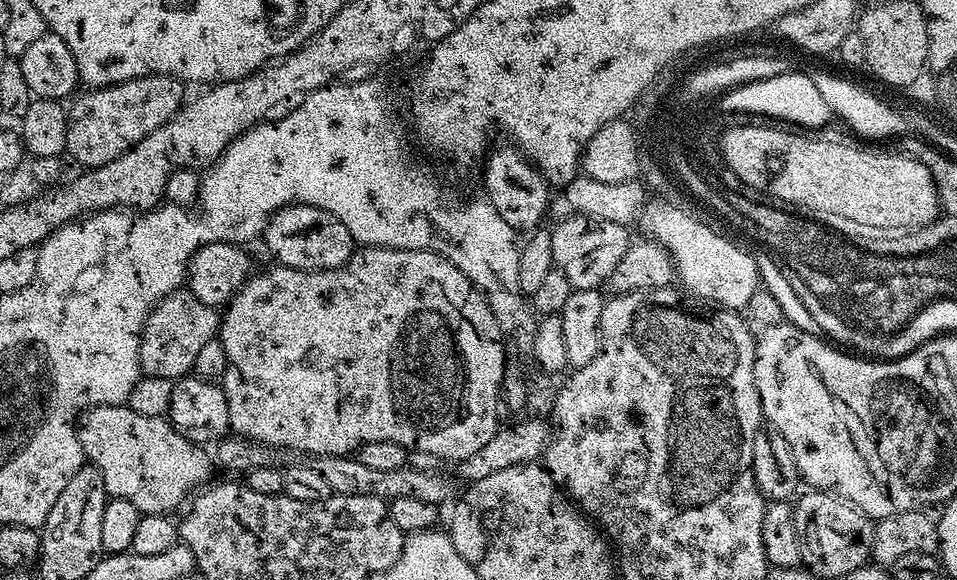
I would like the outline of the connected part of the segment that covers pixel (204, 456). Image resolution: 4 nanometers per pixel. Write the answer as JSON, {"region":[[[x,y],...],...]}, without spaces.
{"region":[[[99,404],[79,417],[76,433],[85,461],[102,474],[104,491],[111,499],[133,503],[145,516],[175,513],[189,496],[213,479],[214,465],[209,453],[201,445],[182,438],[171,420],[163,416],[146,418],[146,414],[134,414],[126,406]]]}

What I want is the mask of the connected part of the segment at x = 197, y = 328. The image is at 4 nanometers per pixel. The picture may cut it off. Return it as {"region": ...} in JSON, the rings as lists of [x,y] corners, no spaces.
{"region":[[[177,290],[159,300],[146,318],[140,335],[141,373],[154,378],[170,378],[174,382],[189,375],[202,346],[217,339],[220,318],[217,309],[206,306],[206,302],[198,302],[198,298],[187,290]]]}

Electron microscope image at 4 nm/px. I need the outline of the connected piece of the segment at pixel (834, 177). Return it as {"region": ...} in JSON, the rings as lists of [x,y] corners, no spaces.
{"region":[[[752,123],[756,124],[744,124],[741,128],[732,128],[725,134],[724,138],[722,137],[724,161],[728,164],[728,168],[734,173],[741,185],[746,186],[746,184],[751,182],[753,176],[754,179],[760,180],[762,191],[769,192],[772,196],[777,196],[777,198],[772,197],[777,201],[787,202],[789,205],[797,204],[797,206],[792,205],[797,209],[807,210],[810,213],[814,208],[824,208],[824,212],[840,212],[840,216],[852,216],[852,220],[860,220],[860,224],[884,224],[884,228],[892,228],[892,224],[904,226],[904,220],[926,220],[931,225],[941,215],[940,199],[936,193],[936,187],[932,181],[930,170],[923,162],[911,154],[899,156],[896,152],[871,152],[868,148],[855,148],[852,144],[835,144],[831,138],[824,138],[821,144],[804,144],[804,134],[801,134],[799,131],[790,130],[794,132],[783,132],[782,129],[784,128],[780,126],[772,126],[776,128],[763,128],[763,123]]]}

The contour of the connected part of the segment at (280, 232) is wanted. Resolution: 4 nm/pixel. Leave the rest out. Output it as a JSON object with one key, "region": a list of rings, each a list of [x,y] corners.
{"region":[[[287,204],[268,220],[262,237],[262,244],[272,251],[277,265],[298,270],[334,270],[342,266],[357,251],[358,245],[352,239],[350,230],[342,226],[326,210],[309,204]]]}

